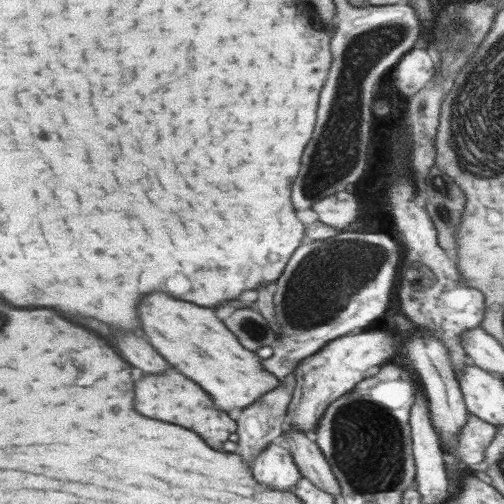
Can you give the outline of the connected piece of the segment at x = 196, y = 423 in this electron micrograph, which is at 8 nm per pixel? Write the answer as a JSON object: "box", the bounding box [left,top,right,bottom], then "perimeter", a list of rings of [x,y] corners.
{"box":[135,370,239,450],"perimeter":[[[167,370],[161,376],[145,376],[143,380],[139,380],[135,404],[137,412],[141,412],[143,416],[189,428],[197,432],[211,448],[217,450],[223,450],[223,444],[229,440],[229,436],[239,429],[237,420],[229,418],[225,410],[217,408],[215,400],[209,396],[207,390],[177,370]]]}

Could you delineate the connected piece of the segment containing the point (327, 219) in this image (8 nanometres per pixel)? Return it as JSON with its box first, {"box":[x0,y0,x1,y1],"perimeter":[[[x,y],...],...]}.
{"box":[313,190,358,231],"perimeter":[[[350,190],[339,191],[313,203],[318,220],[341,231],[355,228],[358,197]]]}

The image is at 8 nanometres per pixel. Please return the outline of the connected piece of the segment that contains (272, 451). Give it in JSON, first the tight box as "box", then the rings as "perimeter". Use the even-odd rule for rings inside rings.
{"box":[252,444,303,492],"perimeter":[[[269,444],[255,458],[252,468],[257,482],[271,490],[291,492],[303,477],[290,450],[275,444]]]}

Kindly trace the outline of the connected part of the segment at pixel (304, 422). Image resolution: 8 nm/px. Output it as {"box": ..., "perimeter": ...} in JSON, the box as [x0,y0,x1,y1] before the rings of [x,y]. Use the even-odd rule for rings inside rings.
{"box":[286,328,401,435],"perimeter":[[[373,328],[332,340],[313,356],[303,359],[293,373],[297,386],[295,386],[295,395],[289,403],[286,430],[289,427],[293,430],[297,428],[299,432],[309,432],[314,435],[329,406],[357,388],[357,383],[360,383],[367,368],[386,365],[389,358],[397,351],[399,343],[401,343],[399,336],[395,336],[388,329]]]}

